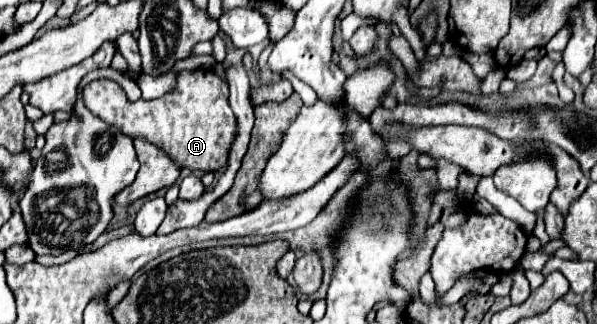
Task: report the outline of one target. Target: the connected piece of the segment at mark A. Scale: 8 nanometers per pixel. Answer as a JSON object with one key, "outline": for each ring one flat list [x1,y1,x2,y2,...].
{"outline":[[212,69,180,71,176,91,160,99,128,103,120,85,108,79,92,81,82,91,88,109,112,127,118,127,128,137,144,137,160,145,170,157,188,169,218,171,226,165,224,153,228,153,228,141,236,131,236,117,228,105,228,83,222,81]]}

